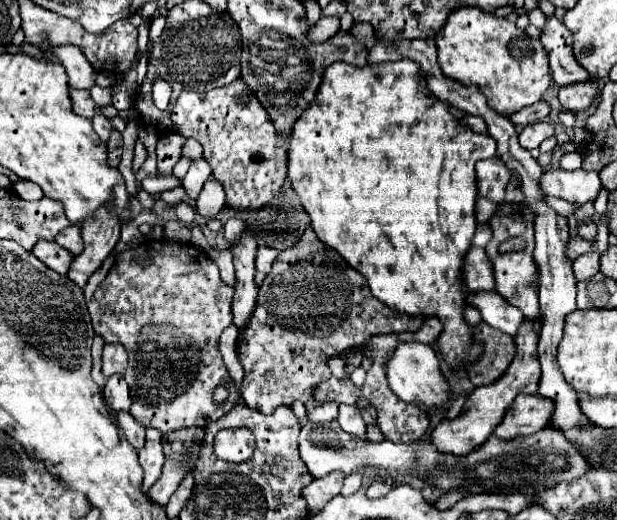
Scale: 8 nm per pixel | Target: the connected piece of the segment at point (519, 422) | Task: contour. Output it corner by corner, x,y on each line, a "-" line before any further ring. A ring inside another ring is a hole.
518,395
492,435
504,441
516,439
518,435
532,435
548,425
552,411
554,403
550,399
540,399
538,395

